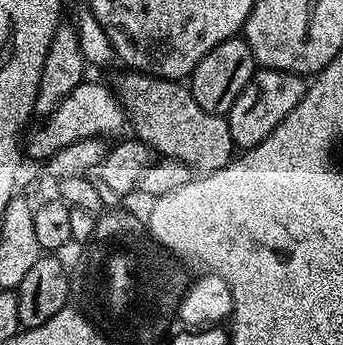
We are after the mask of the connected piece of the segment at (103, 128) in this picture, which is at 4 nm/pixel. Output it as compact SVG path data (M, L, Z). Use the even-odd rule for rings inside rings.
M91 79L85 80L83 84L74 87L68 97L62 98L54 112L47 114L44 121L32 134L26 137L26 153L40 163L47 163L52 156L62 147L70 147L78 139L90 139L98 137L101 139L112 139L126 129L126 114L124 106L120 104L119 97L111 88L99 85ZM113 136L113 137L112 137ZM28 141L28 149L27 149Z

